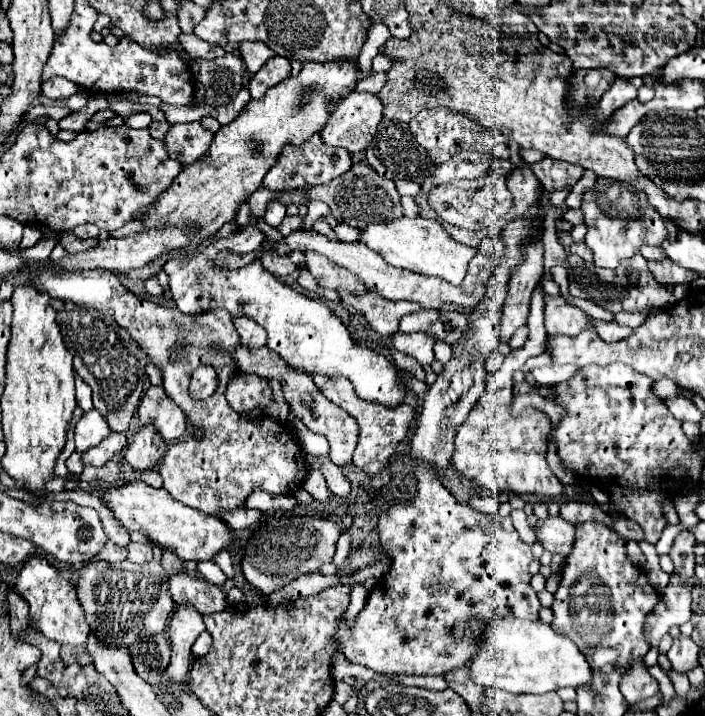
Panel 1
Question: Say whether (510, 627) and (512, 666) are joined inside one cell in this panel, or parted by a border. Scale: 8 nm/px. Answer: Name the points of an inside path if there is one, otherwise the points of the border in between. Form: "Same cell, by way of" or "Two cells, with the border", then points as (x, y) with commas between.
Same cell, by way of (511, 647)

